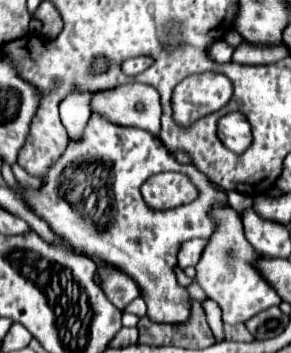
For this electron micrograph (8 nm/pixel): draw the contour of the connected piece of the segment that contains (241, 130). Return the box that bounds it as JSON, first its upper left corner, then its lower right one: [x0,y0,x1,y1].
[218,112,252,154]

